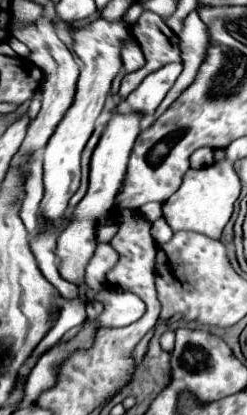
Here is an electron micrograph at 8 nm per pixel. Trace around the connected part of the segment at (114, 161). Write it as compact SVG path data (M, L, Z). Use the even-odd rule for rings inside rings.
M113 111L113 117L107 123L105 133L101 135L101 141L93 153L91 159L91 179L89 179L89 189L87 195L77 203L77 207L71 211L69 215L69 223L67 227L61 231L61 235L57 237L57 247L55 247L55 255L57 255L57 271L61 275L61 279L81 285L83 283L83 275L85 275L85 267L97 247L97 219L105 213L111 211L113 199L123 183L125 177L125 169L127 169L127 161L129 161L129 153L133 149L133 143L139 135L139 123L141 123L141 115L131 113L131 115L123 115L119 111Z

